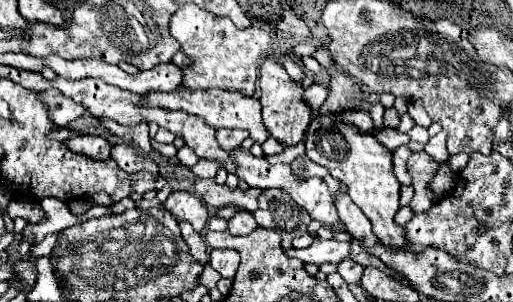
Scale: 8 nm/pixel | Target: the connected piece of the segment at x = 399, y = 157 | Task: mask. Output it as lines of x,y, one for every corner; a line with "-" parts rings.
404,145
404,147
398,147
398,149
394,149
394,151
392,151
394,175
396,175
396,179
400,181
400,185
410,185
410,183
412,183
412,179
410,179
408,171
406,171
406,161
408,161
410,153
412,153
412,151
410,151
406,145

